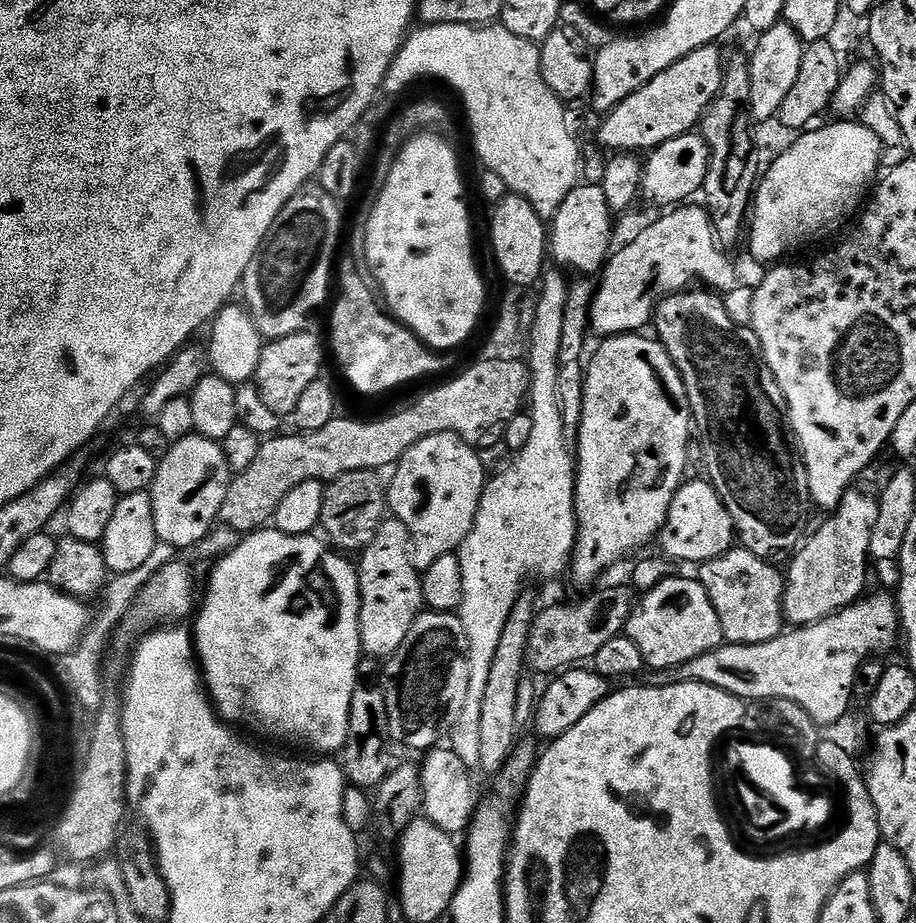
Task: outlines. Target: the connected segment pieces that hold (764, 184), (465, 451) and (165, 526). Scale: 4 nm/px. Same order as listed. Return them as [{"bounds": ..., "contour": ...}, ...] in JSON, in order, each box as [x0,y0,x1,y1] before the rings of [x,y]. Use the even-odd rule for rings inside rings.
[{"bounds":[750,118,882,262],"contour":[[[852,118],[841,120],[844,120],[841,124],[828,124],[825,128],[816,126],[797,135],[795,137],[797,140],[772,165],[771,163],[767,165],[755,190],[754,207],[750,213],[752,252],[758,259],[772,260],[768,262],[783,261],[784,252],[806,243],[807,240],[818,239],[827,224],[836,228],[840,220],[846,219],[847,216],[855,217],[862,201],[877,183],[876,171],[880,168],[880,151],[882,151],[878,134],[874,134],[874,130],[870,130],[863,122],[856,121],[855,124],[852,121],[855,119]]]},{"bounds":[387,432,486,570],"contour":[[[453,432],[434,434],[430,438],[422,438],[410,450],[400,463],[395,465],[391,473],[392,484],[387,485],[388,506],[391,515],[401,520],[412,536],[412,548],[417,568],[423,570],[434,566],[438,558],[451,556],[460,547],[460,543],[468,537],[470,530],[476,524],[476,515],[480,509],[480,499],[486,487],[484,464],[473,445],[455,436]]]},{"bounds":[150,434,234,550],"contour":[[[199,434],[175,441],[166,458],[157,463],[156,477],[150,489],[157,541],[169,543],[179,550],[202,543],[208,531],[220,520],[220,511],[233,479],[234,473],[217,441],[207,440]]]}]

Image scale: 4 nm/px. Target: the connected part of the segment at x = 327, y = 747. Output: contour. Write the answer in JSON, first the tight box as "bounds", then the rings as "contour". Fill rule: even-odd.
{"bounds":[198,526,361,754],"contour":[[[268,526],[263,530],[249,532],[233,552],[228,552],[216,564],[212,577],[208,580],[208,593],[203,593],[200,612],[200,636],[198,632],[198,667],[206,685],[206,691],[219,715],[225,721],[249,720],[260,728],[265,728],[272,736],[281,736],[292,744],[313,748],[316,754],[336,754],[348,743],[352,699],[358,681],[361,679],[360,656],[360,577],[351,559],[333,550],[323,539],[315,540],[315,535],[291,536],[277,532]]]}

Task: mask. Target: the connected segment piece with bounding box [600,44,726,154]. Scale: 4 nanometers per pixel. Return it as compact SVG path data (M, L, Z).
M707 44L694 50L694 54L686 54L670 70L662 70L658 78L630 94L630 98L601 119L601 142L608 148L636 154L641 151L639 148L653 150L668 139L693 131L724 84L726 60L720 57L718 49L716 44Z

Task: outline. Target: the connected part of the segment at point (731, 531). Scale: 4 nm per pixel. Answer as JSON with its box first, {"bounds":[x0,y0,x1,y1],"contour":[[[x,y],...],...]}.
{"bounds":[658,478,738,566],"contour":[[[704,478],[691,480],[681,484],[666,531],[659,537],[658,545],[661,548],[659,551],[667,559],[700,566],[705,561],[718,559],[731,551],[738,533],[736,523],[728,513],[728,505],[720,497],[716,487]]]}

